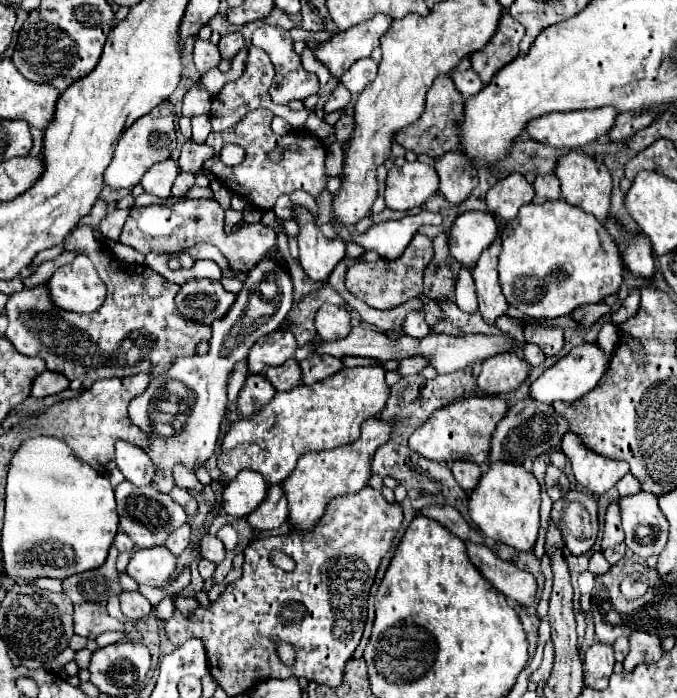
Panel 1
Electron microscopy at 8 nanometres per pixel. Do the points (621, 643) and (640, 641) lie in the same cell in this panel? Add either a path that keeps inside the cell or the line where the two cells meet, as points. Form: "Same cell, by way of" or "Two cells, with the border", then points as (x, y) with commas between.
Two cells, with the border (622, 662), (624, 662), (624, 658), (626, 658), (626, 656), (628, 655), (628, 650), (630, 650), (630, 641), (628, 640), (628, 637)

